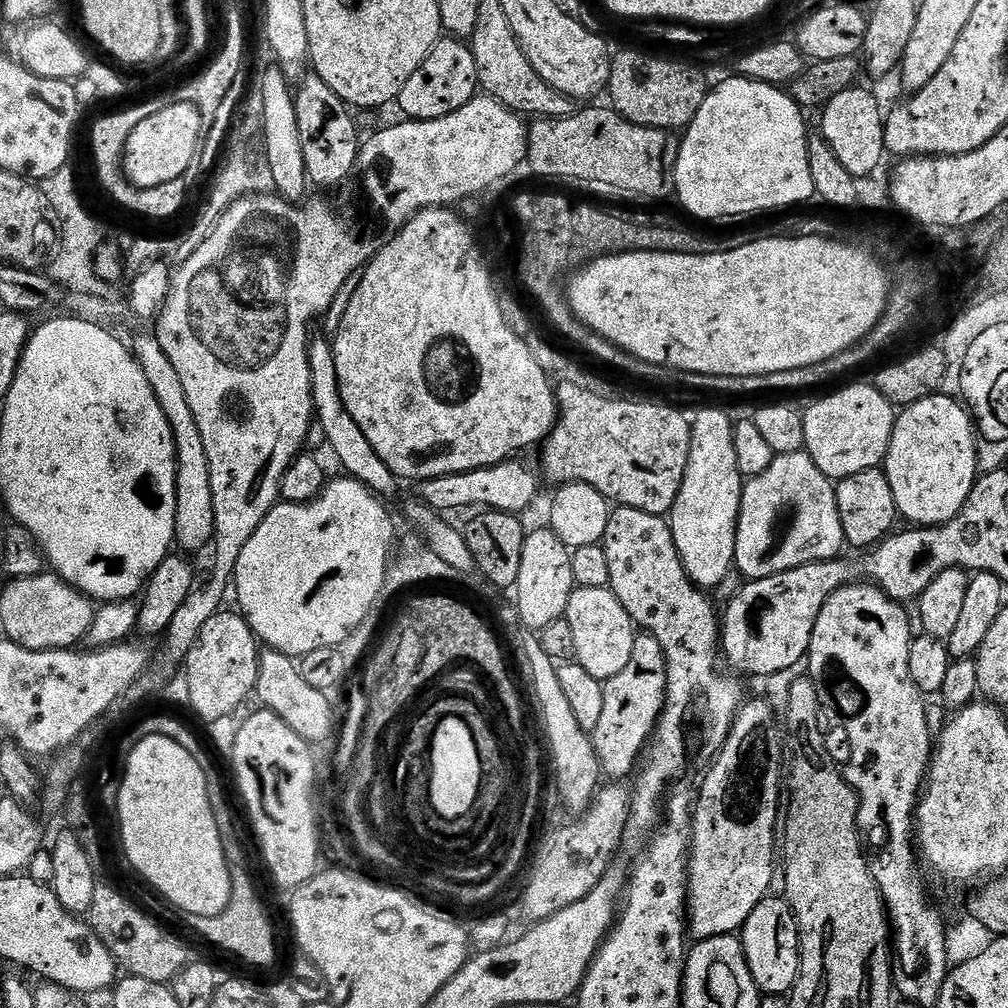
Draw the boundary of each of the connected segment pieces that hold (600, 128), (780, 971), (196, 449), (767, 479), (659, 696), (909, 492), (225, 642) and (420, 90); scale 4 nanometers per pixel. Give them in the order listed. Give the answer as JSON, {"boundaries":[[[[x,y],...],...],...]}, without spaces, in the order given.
{"boundaries":[[[[588,106],[585,112],[580,110],[573,111],[570,116],[562,116],[559,118],[540,118],[535,121],[528,129],[528,154],[526,164],[533,172],[536,171],[540,176],[549,176],[552,180],[581,180],[584,184],[597,184],[600,188],[609,188],[612,192],[629,192],[632,196],[637,196],[640,200],[664,200],[670,196],[670,190],[676,187],[676,163],[678,162],[678,154],[680,153],[680,140],[675,135],[663,132],[657,128],[647,128],[646,126],[638,126],[632,124],[626,117],[621,116],[619,112],[611,107],[592,108],[596,106]]],[[[769,895],[761,904],[754,906],[754,914],[746,918],[739,938],[744,943],[746,962],[761,993],[782,996],[791,993],[800,976],[800,935],[796,916],[787,899]]],[[[155,335],[136,336],[130,340],[130,347],[138,366],[142,366],[142,374],[146,374],[146,382],[150,382],[154,398],[158,398],[158,406],[162,406],[162,414],[166,414],[166,422],[170,424],[172,441],[176,447],[175,543],[181,548],[181,553],[200,552],[207,544],[209,547],[213,543],[216,527],[214,494],[210,486],[210,462],[206,458],[206,445],[202,443],[202,434],[198,431],[198,421],[194,419],[194,410],[190,410],[190,402],[186,402],[182,378],[178,378],[178,370],[174,370],[170,358],[166,358],[166,352],[162,350]]],[[[807,451],[795,452],[794,454],[786,454],[785,456],[777,456],[774,462],[770,462],[770,470],[766,470],[766,474],[761,476],[753,476],[744,485],[744,493],[742,494],[742,502],[740,503],[740,517],[738,518],[738,526],[736,527],[736,562],[735,571],[744,575],[745,581],[761,580],[762,578],[770,578],[779,572],[786,570],[794,570],[801,568],[807,564],[813,564],[819,560],[835,560],[841,555],[840,551],[845,551],[844,531],[842,530],[842,518],[838,518],[838,506],[836,505],[836,489],[833,481],[828,479],[826,474],[822,474],[822,470],[818,470],[818,466],[809,458]]],[[[647,634],[637,635],[634,651],[626,661],[625,668],[614,674],[614,678],[603,681],[602,715],[598,726],[591,732],[593,748],[600,763],[601,773],[613,781],[620,782],[632,767],[637,767],[642,751],[651,741],[652,733],[664,709],[664,699],[668,689],[666,654],[658,646],[658,638]]],[[[941,394],[927,396],[907,405],[897,415],[882,471],[890,482],[890,490],[894,490],[896,511],[903,519],[905,516],[909,520],[909,525],[935,526],[953,520],[962,510],[966,498],[970,498],[972,488],[978,479],[975,430],[969,409],[959,399]]],[[[221,610],[217,612],[198,634],[194,650],[190,650],[186,661],[186,675],[190,694],[187,703],[205,722],[211,722],[231,716],[236,707],[256,690],[256,679],[259,676],[259,662],[262,653],[261,645],[250,626],[244,621],[239,611]]],[[[441,38],[430,50],[426,62],[414,70],[414,78],[402,86],[398,105],[410,120],[433,120],[454,114],[478,95],[478,70],[474,66],[471,47],[460,38]]]]}

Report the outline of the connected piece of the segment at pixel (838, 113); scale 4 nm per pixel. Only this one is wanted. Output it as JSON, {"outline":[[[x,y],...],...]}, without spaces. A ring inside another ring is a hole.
{"outline":[[[853,86],[842,90],[838,98],[834,98],[824,108],[824,119],[820,135],[834,150],[834,155],[850,174],[857,178],[868,178],[868,175],[883,162],[886,157],[886,149],[881,132],[886,119],[885,113],[880,113],[880,104],[872,92],[867,92],[861,86]],[[836,128],[856,128],[856,132],[836,132]],[[841,143],[841,144],[840,144]],[[866,176],[866,177],[864,177]]]}

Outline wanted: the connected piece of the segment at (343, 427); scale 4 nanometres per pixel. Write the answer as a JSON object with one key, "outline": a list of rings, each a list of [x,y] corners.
{"outline":[[[313,335],[308,341],[308,365],[310,366],[310,386],[312,387],[312,406],[314,409],[314,420],[320,424],[320,432],[324,435],[326,443],[332,447],[336,460],[345,468],[347,475],[353,480],[362,482],[372,493],[381,498],[389,498],[396,492],[398,477],[392,473],[374,454],[374,446],[366,442],[366,434],[362,434],[362,426],[350,418],[346,406],[342,402],[342,394],[338,390],[338,374],[334,366],[334,350],[332,340],[329,337]]]}

